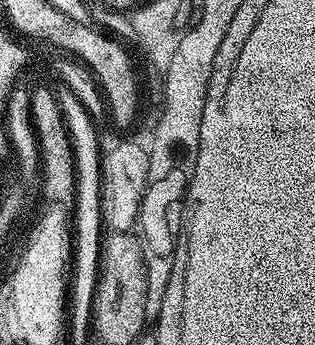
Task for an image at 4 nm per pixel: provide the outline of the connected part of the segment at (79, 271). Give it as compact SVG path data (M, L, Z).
M61 80L55 87L56 98L61 101L64 124L74 149L76 168L76 197L73 207L73 269L71 292L95 294L99 281L101 253L103 250L102 180L100 178L101 142L91 124L89 114L72 88Z

